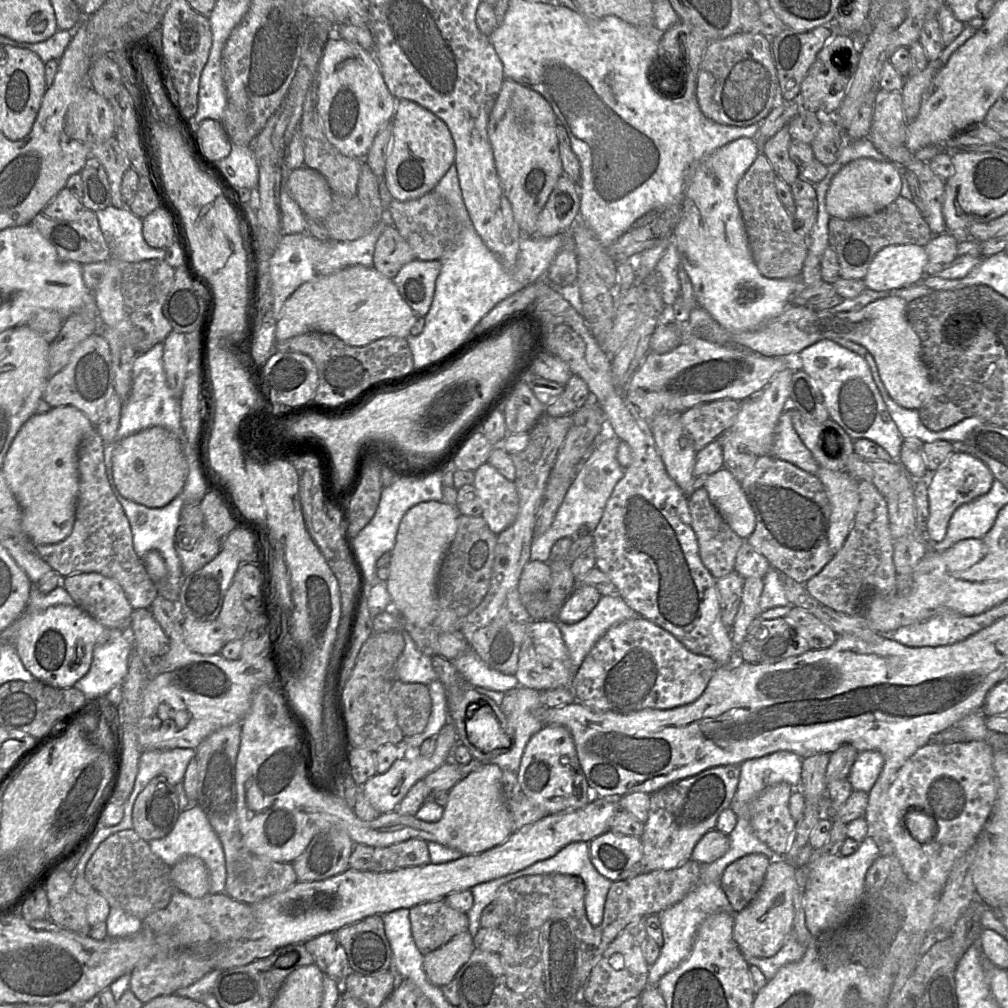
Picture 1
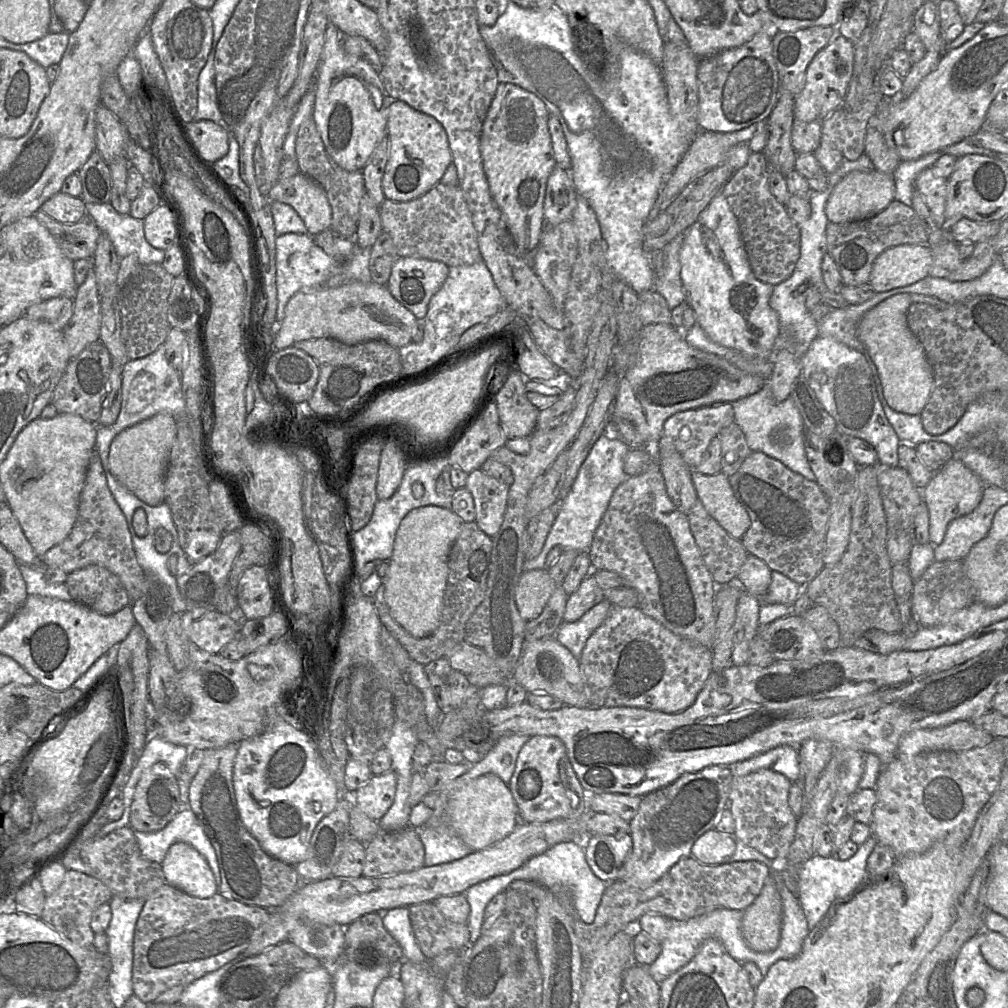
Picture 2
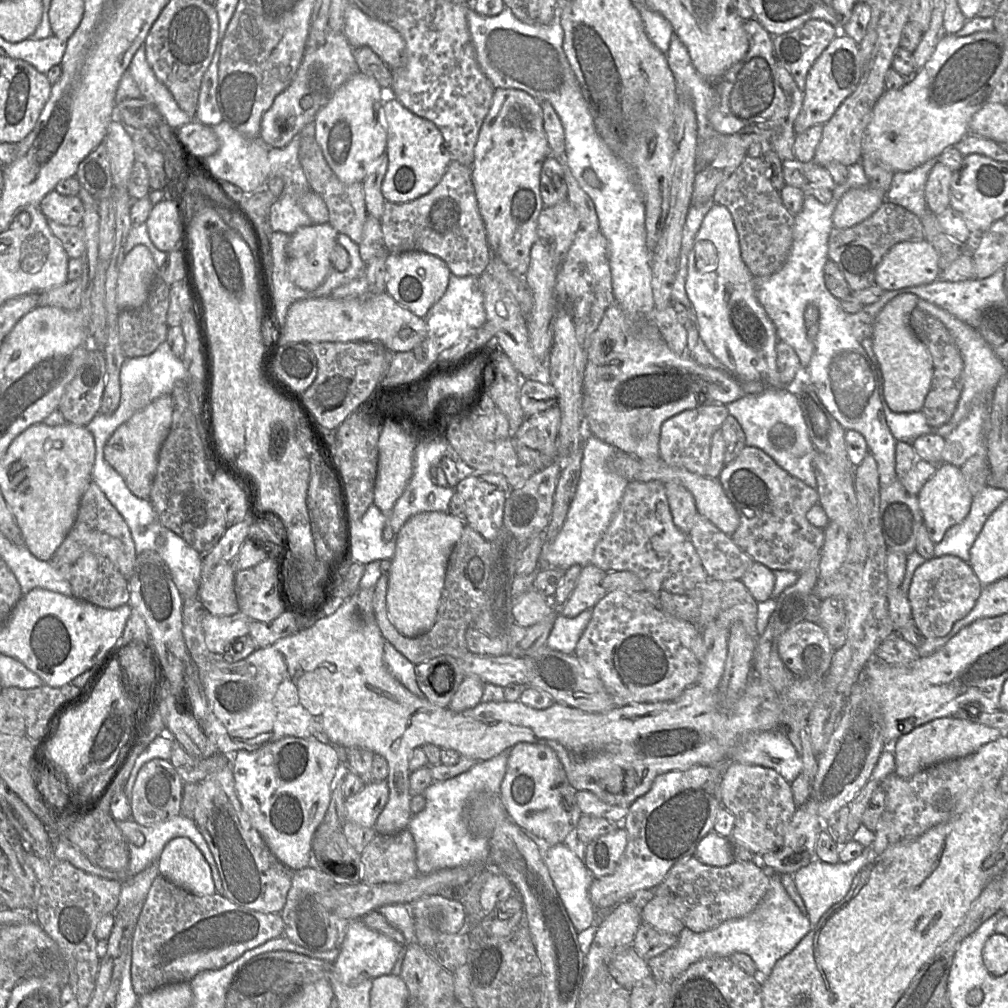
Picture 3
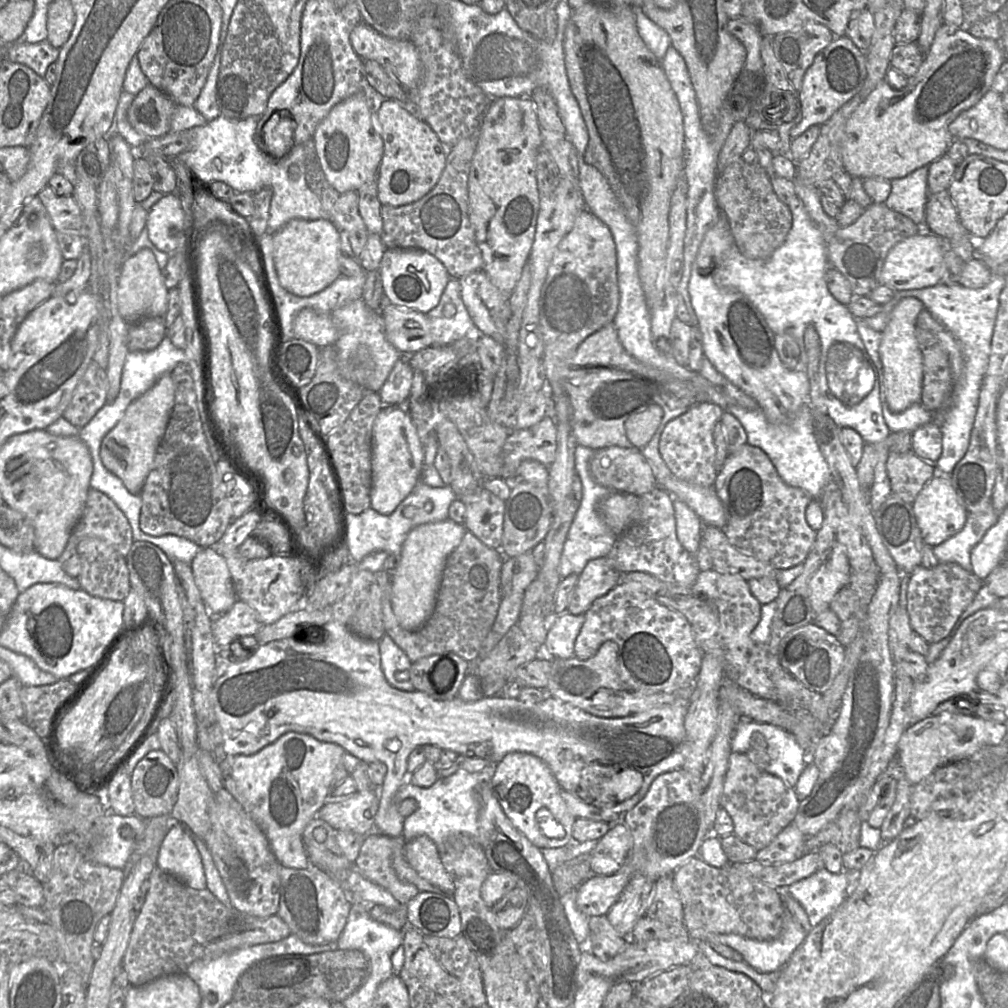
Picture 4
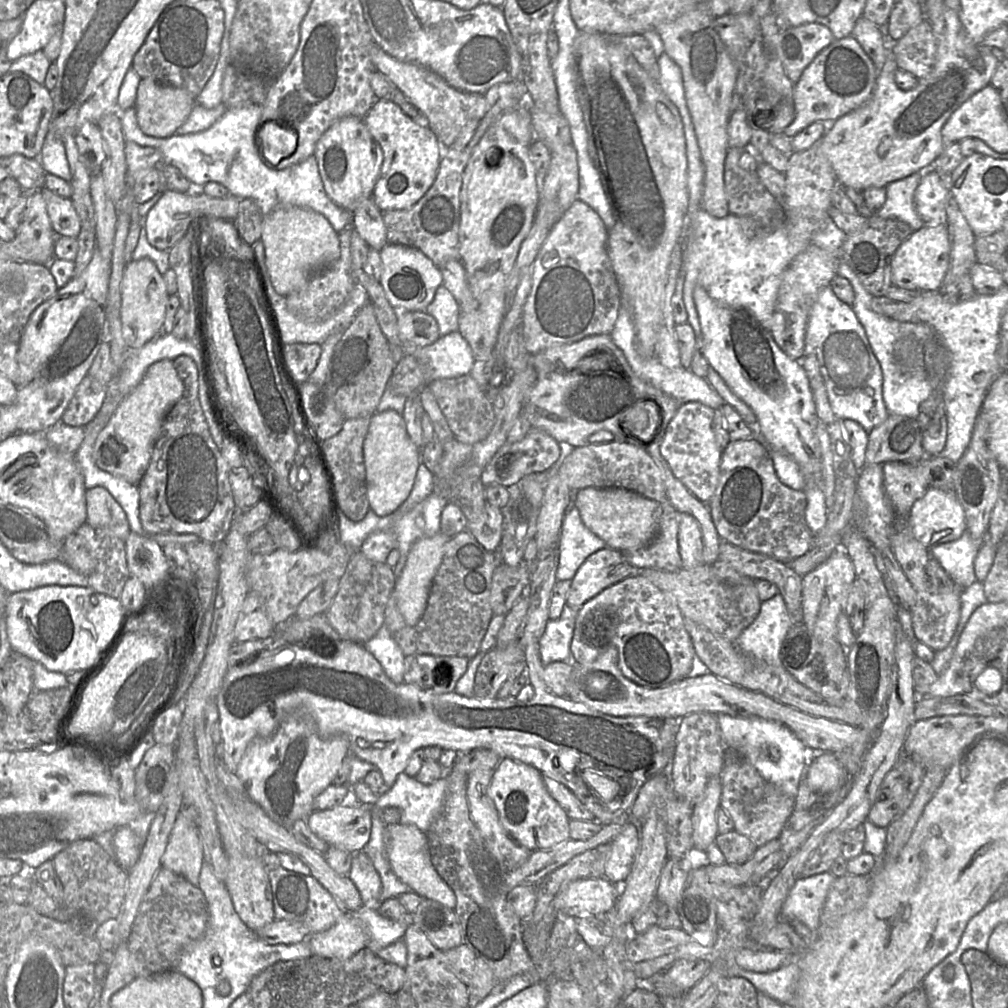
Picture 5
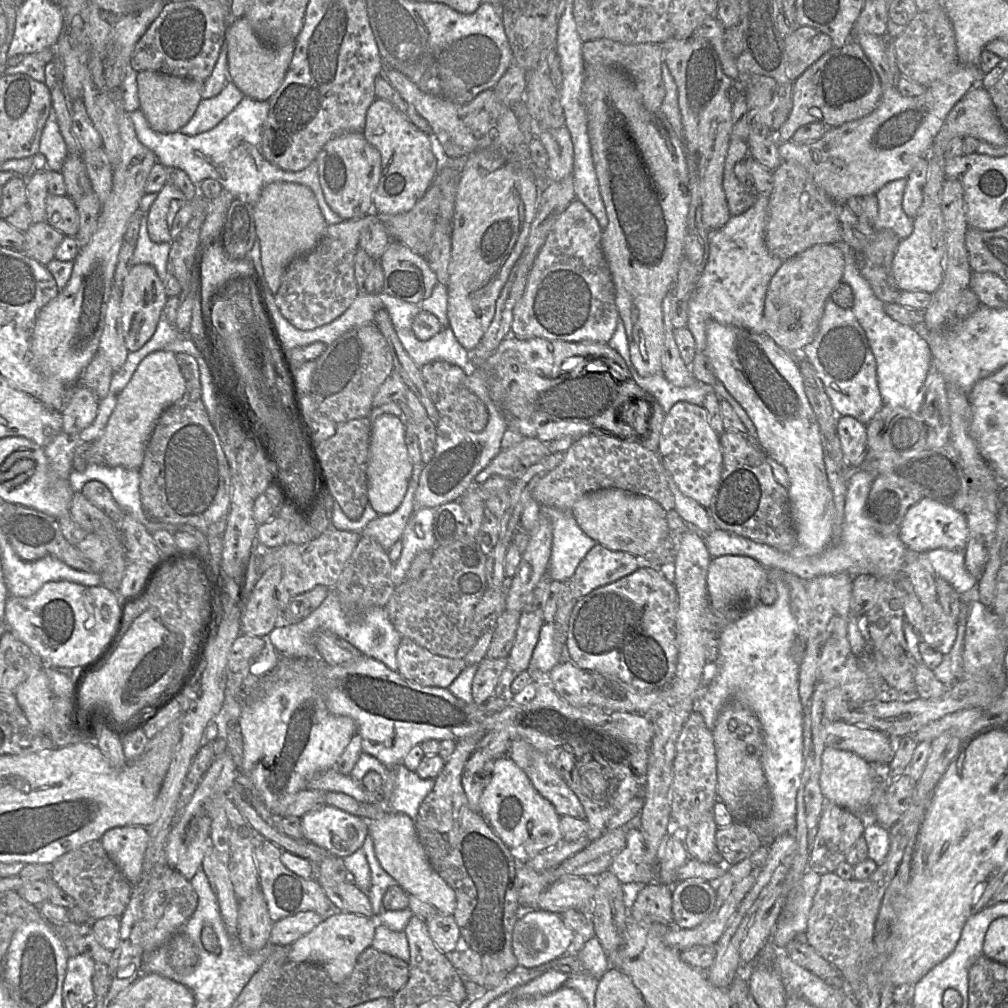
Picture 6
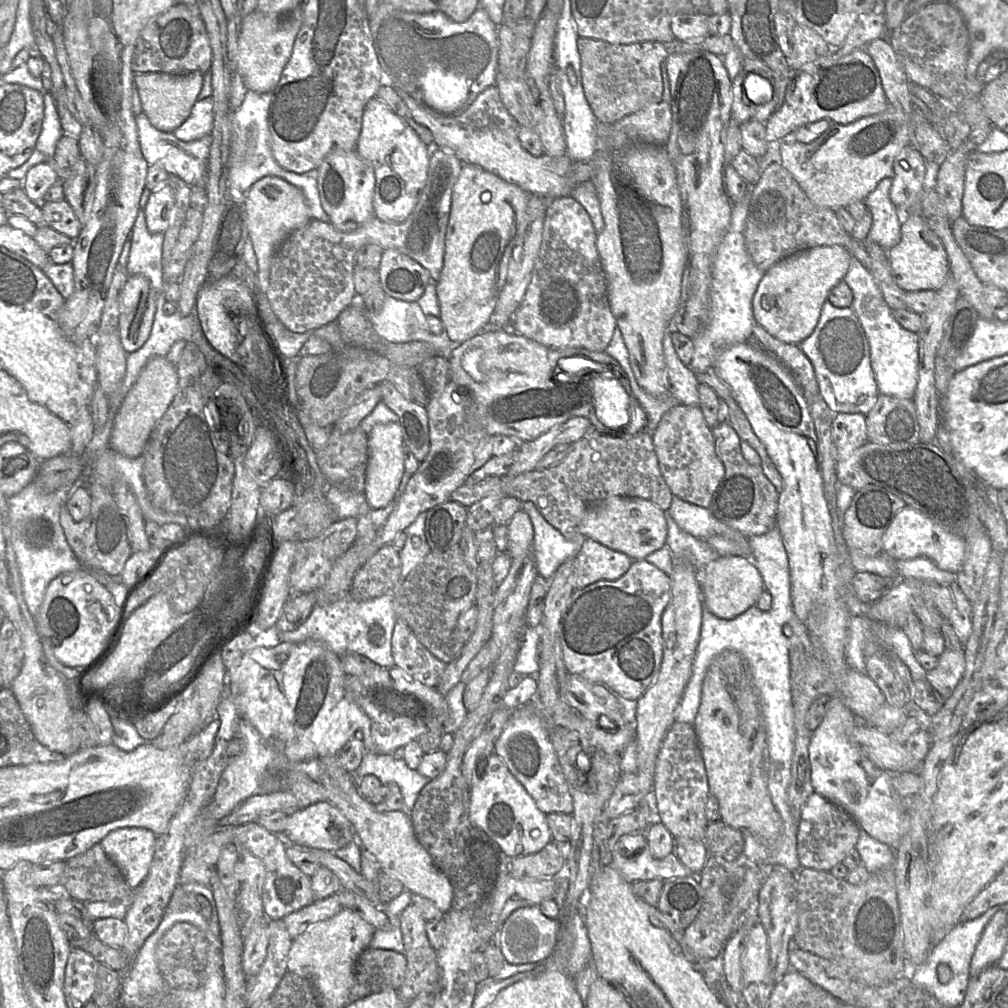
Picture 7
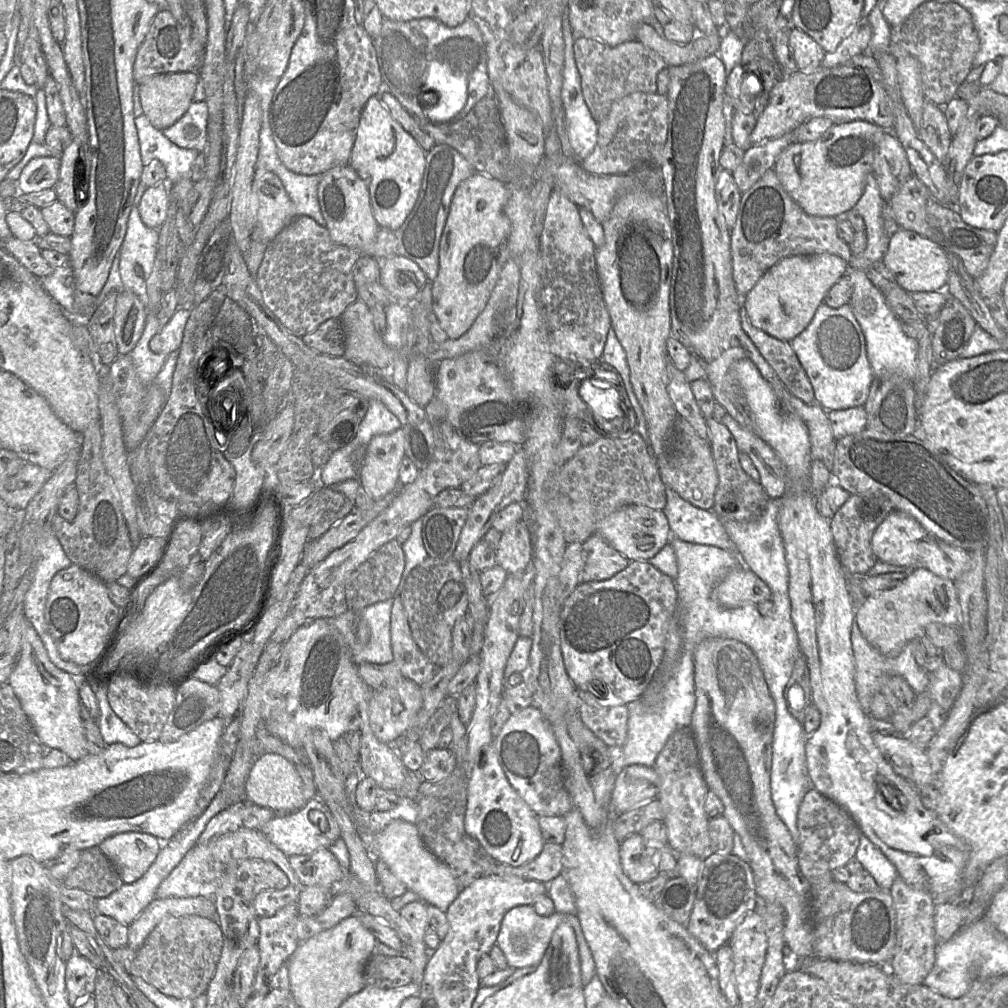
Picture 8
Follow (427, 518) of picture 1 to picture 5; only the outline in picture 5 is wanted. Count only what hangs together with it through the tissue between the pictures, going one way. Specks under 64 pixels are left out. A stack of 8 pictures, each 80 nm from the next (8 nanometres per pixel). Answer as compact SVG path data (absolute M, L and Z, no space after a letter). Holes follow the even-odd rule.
M438 532L433 537L419 539L410 549L403 571L396 579L394 588L399 611L409 626L416 625L425 612L433 579L442 562L445 545L450 539Z

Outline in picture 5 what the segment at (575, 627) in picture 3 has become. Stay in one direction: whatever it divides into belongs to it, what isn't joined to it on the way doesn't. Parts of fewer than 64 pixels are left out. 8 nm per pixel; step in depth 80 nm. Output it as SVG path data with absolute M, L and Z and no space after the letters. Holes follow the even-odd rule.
M575 617L549 620L539 640L539 653L544 666L564 662L571 656L570 644L575 628Z

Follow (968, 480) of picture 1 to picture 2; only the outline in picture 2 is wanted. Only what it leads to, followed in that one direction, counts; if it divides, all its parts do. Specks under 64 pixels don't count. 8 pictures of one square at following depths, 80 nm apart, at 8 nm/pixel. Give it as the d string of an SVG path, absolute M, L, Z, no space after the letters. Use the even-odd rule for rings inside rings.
M952 457L937 470L921 490L929 513L929 542L941 543L951 521L971 513L981 501L985 485L960 459Z

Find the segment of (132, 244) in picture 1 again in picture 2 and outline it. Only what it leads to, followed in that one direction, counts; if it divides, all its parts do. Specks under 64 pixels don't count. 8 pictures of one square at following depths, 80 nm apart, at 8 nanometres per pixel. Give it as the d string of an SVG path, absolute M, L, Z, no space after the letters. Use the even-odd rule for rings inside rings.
M85 203L87 214L94 220L101 232L113 243L120 259L136 254L140 265L162 264L165 250L151 246L145 238L144 221L130 214L120 214L109 203Z

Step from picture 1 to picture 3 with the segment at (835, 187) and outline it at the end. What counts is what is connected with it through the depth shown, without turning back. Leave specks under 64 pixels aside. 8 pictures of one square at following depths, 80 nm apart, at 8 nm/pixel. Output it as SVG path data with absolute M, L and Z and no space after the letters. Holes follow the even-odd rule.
M870 186L847 190L838 200L832 215L833 227L850 228L870 217L886 200L886 194Z

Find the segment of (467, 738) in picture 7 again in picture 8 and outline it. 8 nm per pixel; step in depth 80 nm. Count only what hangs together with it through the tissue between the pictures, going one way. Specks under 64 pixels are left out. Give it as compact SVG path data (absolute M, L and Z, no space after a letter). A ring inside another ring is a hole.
M458 765L444 779L422 781L416 797L418 815L414 825L424 844L449 867L459 891L483 876L526 878L521 867L512 867L494 861L480 843L465 831L467 785L468 773L466 775L464 767Z

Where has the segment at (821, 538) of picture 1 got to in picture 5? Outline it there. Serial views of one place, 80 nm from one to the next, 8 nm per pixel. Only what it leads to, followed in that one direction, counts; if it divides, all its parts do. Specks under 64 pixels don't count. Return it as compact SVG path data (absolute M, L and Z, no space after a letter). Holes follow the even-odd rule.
M756 439L730 441L722 453L720 476L713 497L708 502L709 512L721 540L741 549L767 555L782 563L790 563L807 553L813 542L805 521L806 496L778 479L767 447Z

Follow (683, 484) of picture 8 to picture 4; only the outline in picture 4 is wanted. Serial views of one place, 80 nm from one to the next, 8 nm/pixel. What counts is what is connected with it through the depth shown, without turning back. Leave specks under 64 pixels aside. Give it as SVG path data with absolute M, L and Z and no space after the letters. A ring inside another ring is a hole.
M703 402L666 424L660 437L659 452L675 477L704 487L714 486L718 471L715 467L713 430L716 423L721 421L723 412L720 406Z

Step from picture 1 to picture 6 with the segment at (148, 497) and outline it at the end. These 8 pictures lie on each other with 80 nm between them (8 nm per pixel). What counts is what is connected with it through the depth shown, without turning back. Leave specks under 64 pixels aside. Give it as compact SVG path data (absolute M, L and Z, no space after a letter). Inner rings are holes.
M164 350L148 354L119 394L102 434L95 441L80 443L75 448L72 469L82 471L89 464L96 464L138 470L158 419L183 396L184 391L185 380L175 354Z

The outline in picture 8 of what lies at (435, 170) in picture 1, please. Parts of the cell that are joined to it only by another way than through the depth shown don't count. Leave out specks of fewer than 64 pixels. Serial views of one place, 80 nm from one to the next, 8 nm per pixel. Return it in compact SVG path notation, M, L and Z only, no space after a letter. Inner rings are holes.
M378 96L370 97L362 110L348 164L368 184L373 216L379 227L399 229L418 199L426 152L392 117Z

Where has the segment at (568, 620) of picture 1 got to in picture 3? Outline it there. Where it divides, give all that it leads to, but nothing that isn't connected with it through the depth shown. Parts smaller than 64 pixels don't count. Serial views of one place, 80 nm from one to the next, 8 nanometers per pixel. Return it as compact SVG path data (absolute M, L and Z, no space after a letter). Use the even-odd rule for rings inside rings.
M594 564L582 567L576 586L565 605L558 609L559 613L573 618L585 610L592 610L608 593L604 587L606 574Z

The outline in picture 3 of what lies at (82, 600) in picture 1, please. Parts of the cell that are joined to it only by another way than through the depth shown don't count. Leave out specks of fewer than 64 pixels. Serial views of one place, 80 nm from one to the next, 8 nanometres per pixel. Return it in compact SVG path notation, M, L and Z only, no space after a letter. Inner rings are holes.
M93 552L83 553L73 564L72 596L93 605L115 609L129 603L129 583L113 562Z

